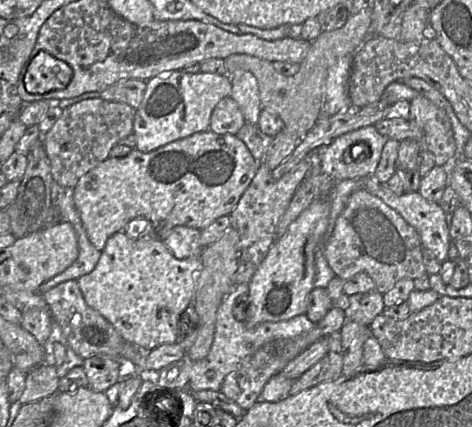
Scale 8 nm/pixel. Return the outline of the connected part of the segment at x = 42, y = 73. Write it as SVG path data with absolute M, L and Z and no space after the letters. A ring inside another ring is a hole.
M40 51L26 65L23 81L31 94L45 94L67 87L73 77L72 68L64 61Z

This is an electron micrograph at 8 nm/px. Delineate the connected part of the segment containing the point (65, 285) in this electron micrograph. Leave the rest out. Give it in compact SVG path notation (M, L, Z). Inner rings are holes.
M68 280L42 293L50 314L59 324L74 352L82 359L94 355L120 357L122 348L127 344L115 328L96 310L87 305L77 280Z

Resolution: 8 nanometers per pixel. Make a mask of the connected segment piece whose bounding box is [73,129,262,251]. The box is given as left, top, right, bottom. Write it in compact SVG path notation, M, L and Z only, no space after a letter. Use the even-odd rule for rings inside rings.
M210 129L166 144L149 153L137 149L122 158L109 157L80 178L74 188L74 205L90 243L99 251L115 233L134 219L148 220L155 237L165 240L175 226L203 230L217 218L230 215L255 177L260 163L234 134L217 134Z

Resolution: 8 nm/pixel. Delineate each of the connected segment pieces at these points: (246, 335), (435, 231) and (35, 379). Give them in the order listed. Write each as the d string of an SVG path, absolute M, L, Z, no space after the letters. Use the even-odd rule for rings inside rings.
M241 283L234 286L225 296L216 313L214 338L211 348L205 358L192 361L186 355L183 360L190 367L189 385L190 391L213 390L220 391L224 378L238 368L246 358L249 358L261 346L275 339L288 339L296 337L314 328L306 314L297 315L291 319L263 322L253 328L247 328L244 321L239 321L233 314L236 299L248 293L249 283Z
M373 175L363 178L361 181L363 188L396 210L403 219L417 231L423 248L431 251L440 263L448 259L448 252L452 242L449 234L451 214L446 214L438 203L428 201L418 191L395 194L383 188L381 186L382 183L377 181Z
M42 363L26 374L25 389L19 402L24 405L54 395L59 392L58 386L56 367Z

